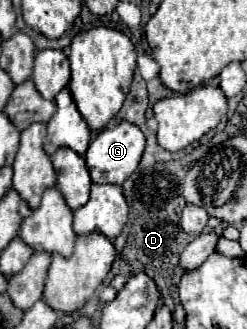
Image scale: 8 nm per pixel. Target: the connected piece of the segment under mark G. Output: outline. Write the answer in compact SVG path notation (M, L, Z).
M122 121L118 125L110 125L104 131L100 131L90 141L90 147L88 147L86 155L84 155L92 183L122 185L138 169L138 163L140 163L142 153L144 153L144 145L146 145L144 133L136 125L132 125L128 121Z

